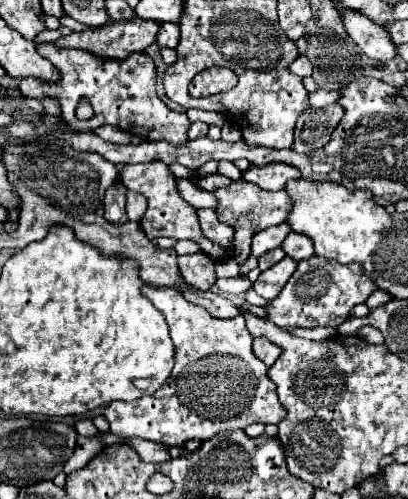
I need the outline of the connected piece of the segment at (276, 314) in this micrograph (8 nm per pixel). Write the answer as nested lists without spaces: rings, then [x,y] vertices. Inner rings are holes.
[[[312,256],[308,260],[298,262],[296,272],[282,288],[280,296],[268,304],[268,320],[278,326],[302,326],[302,328],[316,328],[328,326],[338,328],[356,304],[366,302],[366,298],[378,290],[376,282],[368,278],[360,264],[338,264],[334,260]]]

